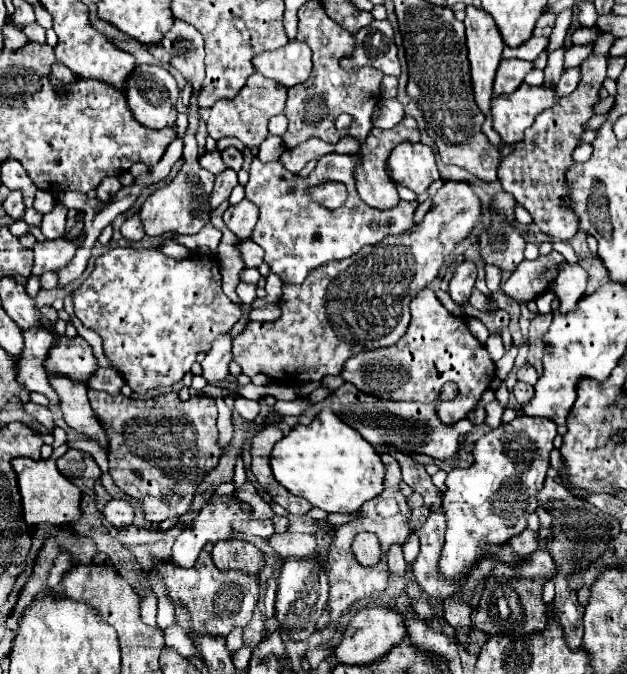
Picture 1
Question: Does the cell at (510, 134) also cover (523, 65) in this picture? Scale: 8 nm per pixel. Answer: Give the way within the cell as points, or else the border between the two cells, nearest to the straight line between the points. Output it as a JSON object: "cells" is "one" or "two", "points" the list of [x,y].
{"cells":"two","points":[[493,97],[498,97],[502,94],[509,94],[515,92],[524,83]]}

